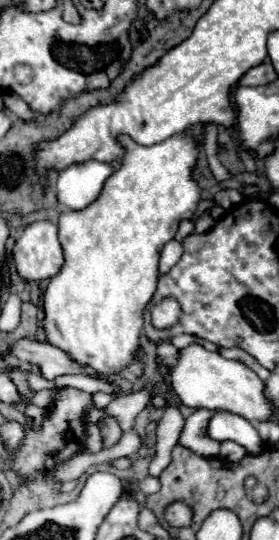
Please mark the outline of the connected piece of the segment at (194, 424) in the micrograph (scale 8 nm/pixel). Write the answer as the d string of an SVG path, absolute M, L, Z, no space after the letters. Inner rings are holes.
M198 409L194 411L186 423L184 429L180 433L178 443L182 447L188 447L190 451L204 455L204 457L218 457L218 447L216 443L206 435L206 427L208 427L208 419L212 417L212 411L206 409Z

